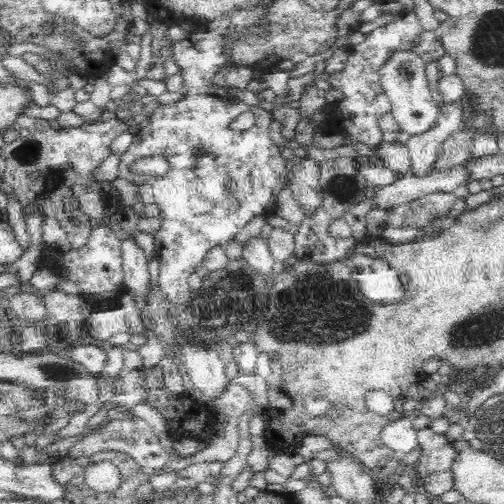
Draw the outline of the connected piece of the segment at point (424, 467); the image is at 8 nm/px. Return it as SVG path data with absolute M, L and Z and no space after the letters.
M421 428L417 431L417 441L422 448L418 459L418 475L425 493L441 496L454 489L453 467L458 458L458 450L447 440L445 434Z

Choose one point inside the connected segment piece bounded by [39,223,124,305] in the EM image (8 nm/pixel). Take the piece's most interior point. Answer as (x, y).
(96, 268)

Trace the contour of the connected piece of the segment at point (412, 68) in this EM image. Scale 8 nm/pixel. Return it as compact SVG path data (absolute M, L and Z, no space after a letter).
M398 52L381 70L380 81L391 102L391 112L398 121L400 132L410 137L421 136L432 129L439 107L428 88L426 64L414 53Z

